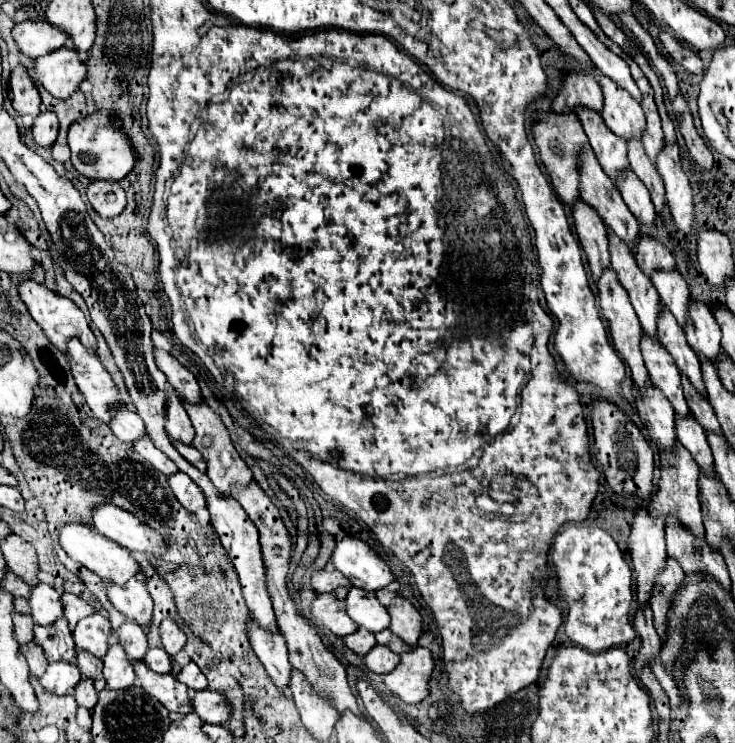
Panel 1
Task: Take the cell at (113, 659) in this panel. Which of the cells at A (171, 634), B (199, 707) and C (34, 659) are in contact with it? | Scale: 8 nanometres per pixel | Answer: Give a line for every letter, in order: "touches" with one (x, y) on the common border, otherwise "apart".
A: apart
B: apart
C: apart

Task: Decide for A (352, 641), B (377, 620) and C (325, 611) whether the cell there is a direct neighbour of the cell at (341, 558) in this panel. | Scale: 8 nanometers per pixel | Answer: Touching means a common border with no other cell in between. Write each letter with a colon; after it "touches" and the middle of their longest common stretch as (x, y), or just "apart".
A: apart
B: touches (363, 588)
C: apart

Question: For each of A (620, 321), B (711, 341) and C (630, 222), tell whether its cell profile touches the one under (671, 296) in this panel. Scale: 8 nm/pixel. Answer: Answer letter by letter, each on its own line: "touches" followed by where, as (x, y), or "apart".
A: apart
B: touches (688, 313)
C: apart

